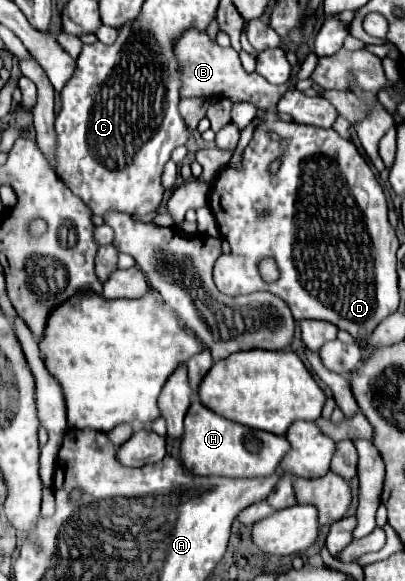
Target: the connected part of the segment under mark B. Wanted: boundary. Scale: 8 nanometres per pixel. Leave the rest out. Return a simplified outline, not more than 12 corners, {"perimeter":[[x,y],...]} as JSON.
{"perimeter":[[207,32],[177,42],[181,96],[275,108],[283,86],[247,74]]}

